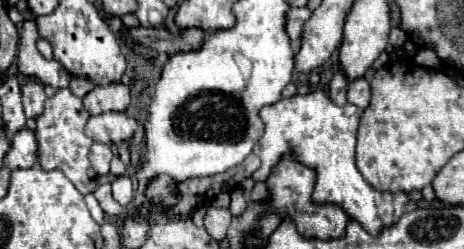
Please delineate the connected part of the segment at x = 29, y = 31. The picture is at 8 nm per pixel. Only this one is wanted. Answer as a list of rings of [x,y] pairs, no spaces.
[[[36,16],[24,20],[22,32],[20,32],[20,42],[18,42],[18,70],[26,78],[40,80],[40,84],[50,84],[54,88],[68,88],[70,84],[70,74],[60,66],[56,60],[46,60],[38,48],[36,32]]]

